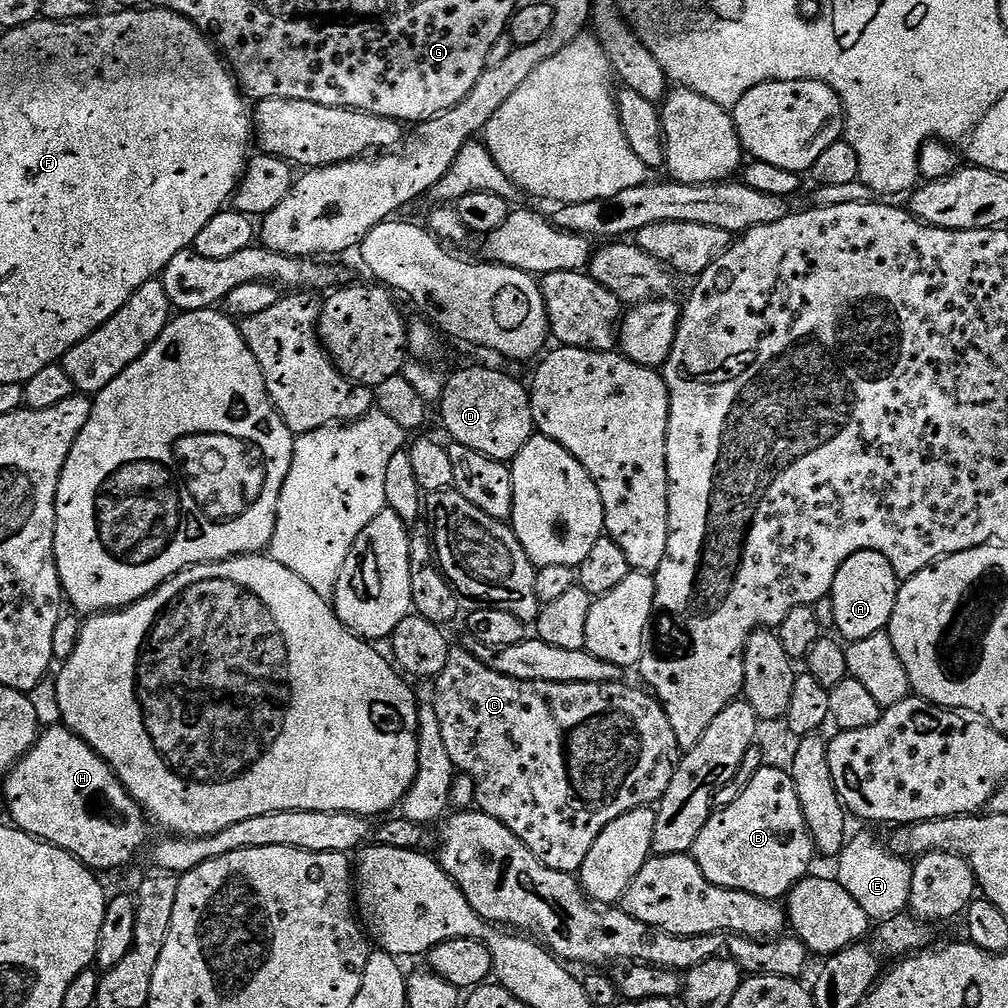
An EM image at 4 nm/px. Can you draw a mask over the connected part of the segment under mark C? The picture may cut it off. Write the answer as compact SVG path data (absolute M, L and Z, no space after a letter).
M453 647L446 658L446 666L442 666L440 675L435 677L436 688L434 687L431 704L438 714L438 726L442 726L446 751L450 753L450 762L454 762L456 769L463 775L465 772L476 783L476 792L480 795L479 811L490 814L498 822L505 824L546 866L559 872L579 873L582 862L586 862L586 854L590 854L590 846L594 846L604 827L630 810L655 805L666 794L676 773L678 745L674 730L670 730L670 718L666 718L664 708L655 695L649 694L643 687L631 688L624 683L544 682L508 678L506 674L495 672L490 666L483 664L467 647Z

